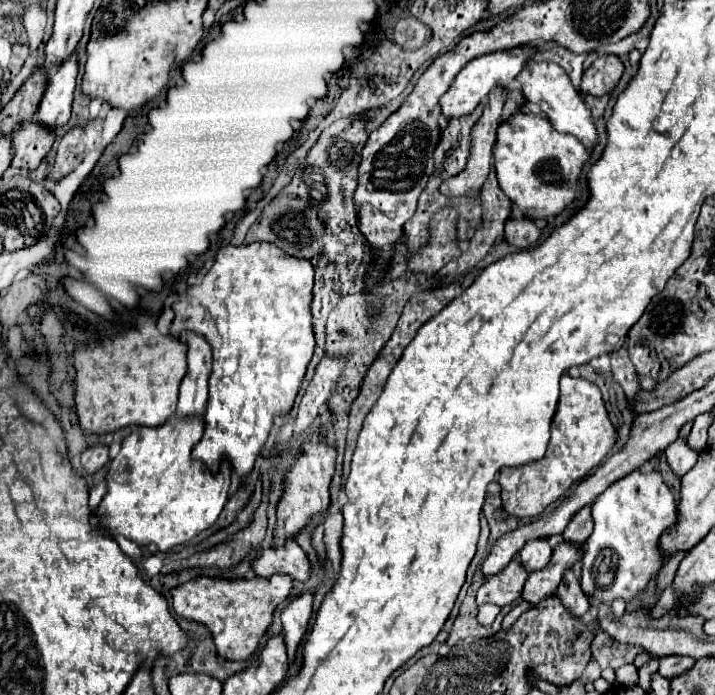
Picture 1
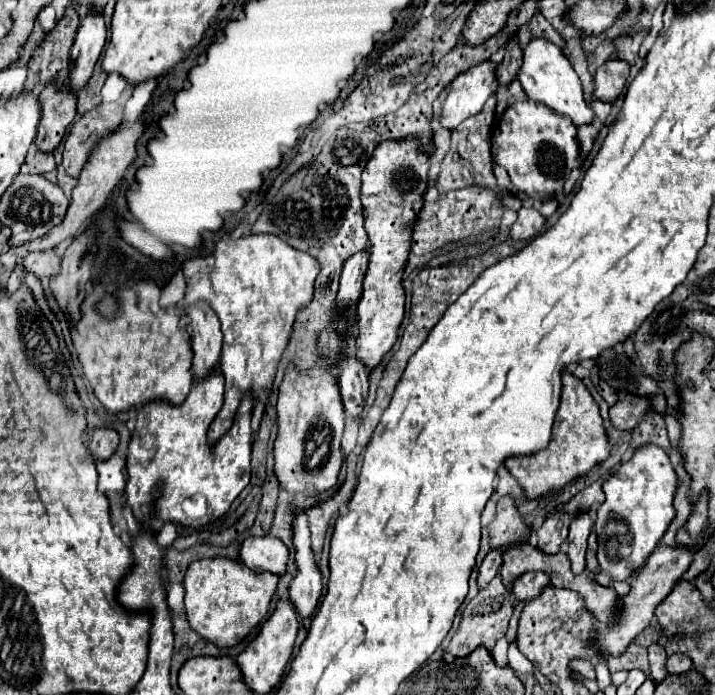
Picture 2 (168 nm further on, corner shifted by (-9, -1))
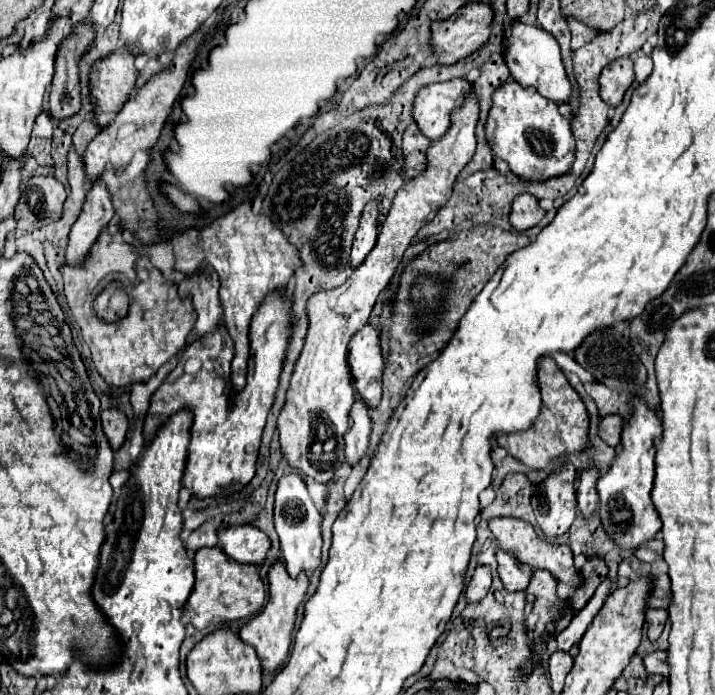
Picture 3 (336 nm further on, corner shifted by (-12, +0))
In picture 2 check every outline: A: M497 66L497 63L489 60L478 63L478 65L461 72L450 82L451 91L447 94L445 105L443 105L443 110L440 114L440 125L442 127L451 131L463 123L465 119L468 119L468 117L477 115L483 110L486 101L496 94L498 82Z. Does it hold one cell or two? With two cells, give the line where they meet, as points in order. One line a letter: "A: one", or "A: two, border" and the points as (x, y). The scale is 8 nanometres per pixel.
A: one

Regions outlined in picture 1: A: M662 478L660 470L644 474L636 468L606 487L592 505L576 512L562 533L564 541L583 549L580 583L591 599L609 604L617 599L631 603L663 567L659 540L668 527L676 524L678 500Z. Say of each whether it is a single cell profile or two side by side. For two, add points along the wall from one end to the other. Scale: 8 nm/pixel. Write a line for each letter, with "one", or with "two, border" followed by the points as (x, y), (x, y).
A: two, border (591, 505), (592, 529), (582, 547)

